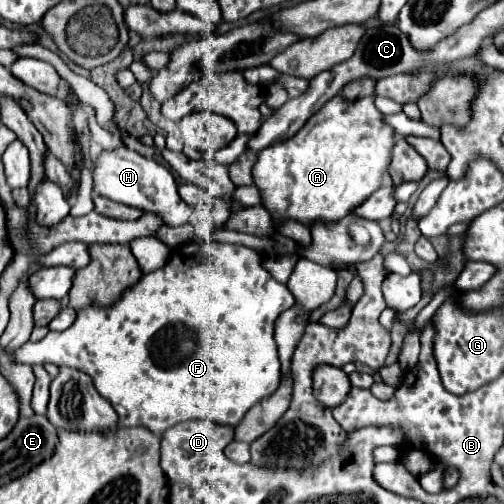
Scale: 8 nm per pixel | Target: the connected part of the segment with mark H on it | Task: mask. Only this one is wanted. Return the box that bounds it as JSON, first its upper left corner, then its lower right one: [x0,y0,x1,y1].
[94,146,192,226]

